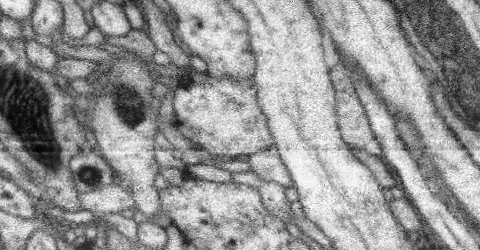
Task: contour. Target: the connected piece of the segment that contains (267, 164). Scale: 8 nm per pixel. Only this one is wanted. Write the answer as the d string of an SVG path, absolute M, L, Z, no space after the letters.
M274 145L247 155L247 157L245 168L254 172L258 178L266 182L275 182L284 188L292 186L292 179L284 163L279 159L278 151Z

